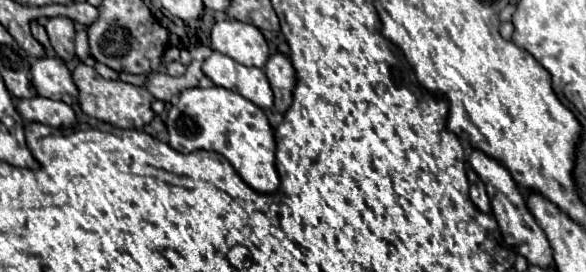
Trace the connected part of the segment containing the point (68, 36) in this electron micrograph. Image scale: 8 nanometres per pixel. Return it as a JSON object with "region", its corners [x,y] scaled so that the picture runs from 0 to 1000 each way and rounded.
{"region":[[[97,59],[97,66],[84,66],[77,88],[77,110],[84,125],[87,169],[97,191],[101,213],[108,221],[125,221],[128,213],[128,103],[125,103],[125,74],[111,66],[111,59]]]}

